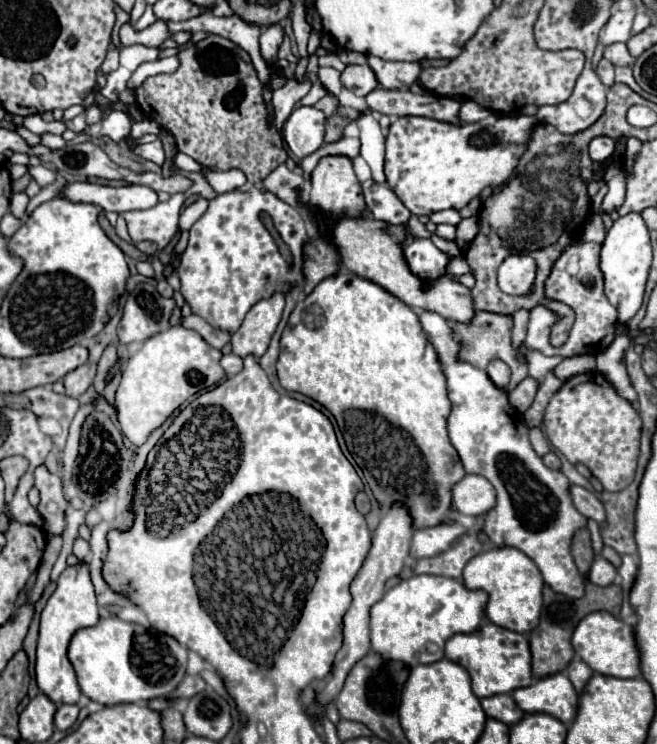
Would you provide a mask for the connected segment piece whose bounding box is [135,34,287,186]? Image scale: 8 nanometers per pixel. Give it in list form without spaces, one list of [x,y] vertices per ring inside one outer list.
[[[209,34],[205,40],[181,48],[177,56],[181,64],[173,74],[149,76],[135,90],[137,104],[141,106],[143,114],[175,136],[179,152],[195,158],[199,164],[213,170],[237,168],[247,176],[247,182],[251,186],[261,186],[261,180],[285,162],[287,150],[279,130],[275,128],[275,124],[269,122],[269,112],[263,98],[263,84],[257,78],[249,54],[245,54],[245,50],[241,50],[235,42]]]

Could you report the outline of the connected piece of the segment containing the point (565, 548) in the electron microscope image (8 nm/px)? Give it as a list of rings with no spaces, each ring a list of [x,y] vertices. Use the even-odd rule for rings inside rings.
[[[423,312],[421,316],[421,326],[427,332],[431,344],[435,346],[443,372],[447,376],[447,390],[449,390],[449,400],[453,402],[453,410],[449,416],[449,440],[453,448],[457,450],[461,464],[467,474],[479,474],[487,478],[493,488],[497,490],[497,506],[491,508],[485,514],[485,532],[491,538],[493,544],[497,546],[513,546],[527,554],[541,570],[545,582],[559,594],[565,594],[569,598],[583,598],[585,588],[583,588],[583,578],[571,558],[569,544],[573,538],[573,532],[577,528],[583,528],[587,524],[587,518],[577,512],[577,508],[571,502],[569,496],[569,480],[559,472],[551,470],[543,464],[543,460],[533,452],[529,444],[529,428],[525,426],[521,414],[509,404],[507,392],[501,390],[491,382],[485,370],[477,370],[475,366],[467,362],[457,360],[457,350],[459,344],[453,340],[453,330],[445,318],[441,318],[435,312]]]

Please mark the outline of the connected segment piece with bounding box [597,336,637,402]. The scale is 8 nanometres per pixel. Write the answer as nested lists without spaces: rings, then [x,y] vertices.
[[[617,336],[613,340],[613,344],[605,352],[601,352],[597,356],[597,370],[601,374],[605,374],[609,378],[609,382],[613,382],[615,390],[625,400],[633,402],[633,400],[637,400],[637,394],[635,394],[635,390],[631,386],[631,380],[629,380],[629,374],[627,374],[625,366],[621,364],[621,358],[625,356],[625,350],[629,348],[629,344],[631,344],[629,336]]]

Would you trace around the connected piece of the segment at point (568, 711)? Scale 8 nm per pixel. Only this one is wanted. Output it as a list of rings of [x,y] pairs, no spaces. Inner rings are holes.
[[[561,672],[535,680],[531,686],[517,688],[511,692],[513,700],[523,712],[545,712],[561,720],[563,724],[573,722],[577,712],[577,692],[569,678]]]

